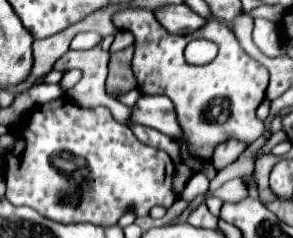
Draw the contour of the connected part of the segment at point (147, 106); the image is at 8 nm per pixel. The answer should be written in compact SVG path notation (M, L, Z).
M143 95L139 103L133 107L133 121L153 127L169 135L171 139L183 137L183 129L173 111L173 103L171 99L167 99L167 95Z

